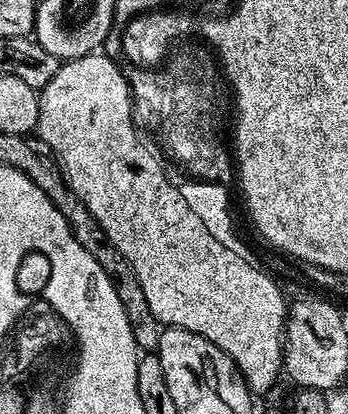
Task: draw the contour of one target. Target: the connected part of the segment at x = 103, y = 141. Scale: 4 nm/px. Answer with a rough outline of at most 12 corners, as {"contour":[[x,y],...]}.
{"contour":[[61,62],[39,142],[150,313],[282,375],[290,306],[140,140],[121,64]]}

